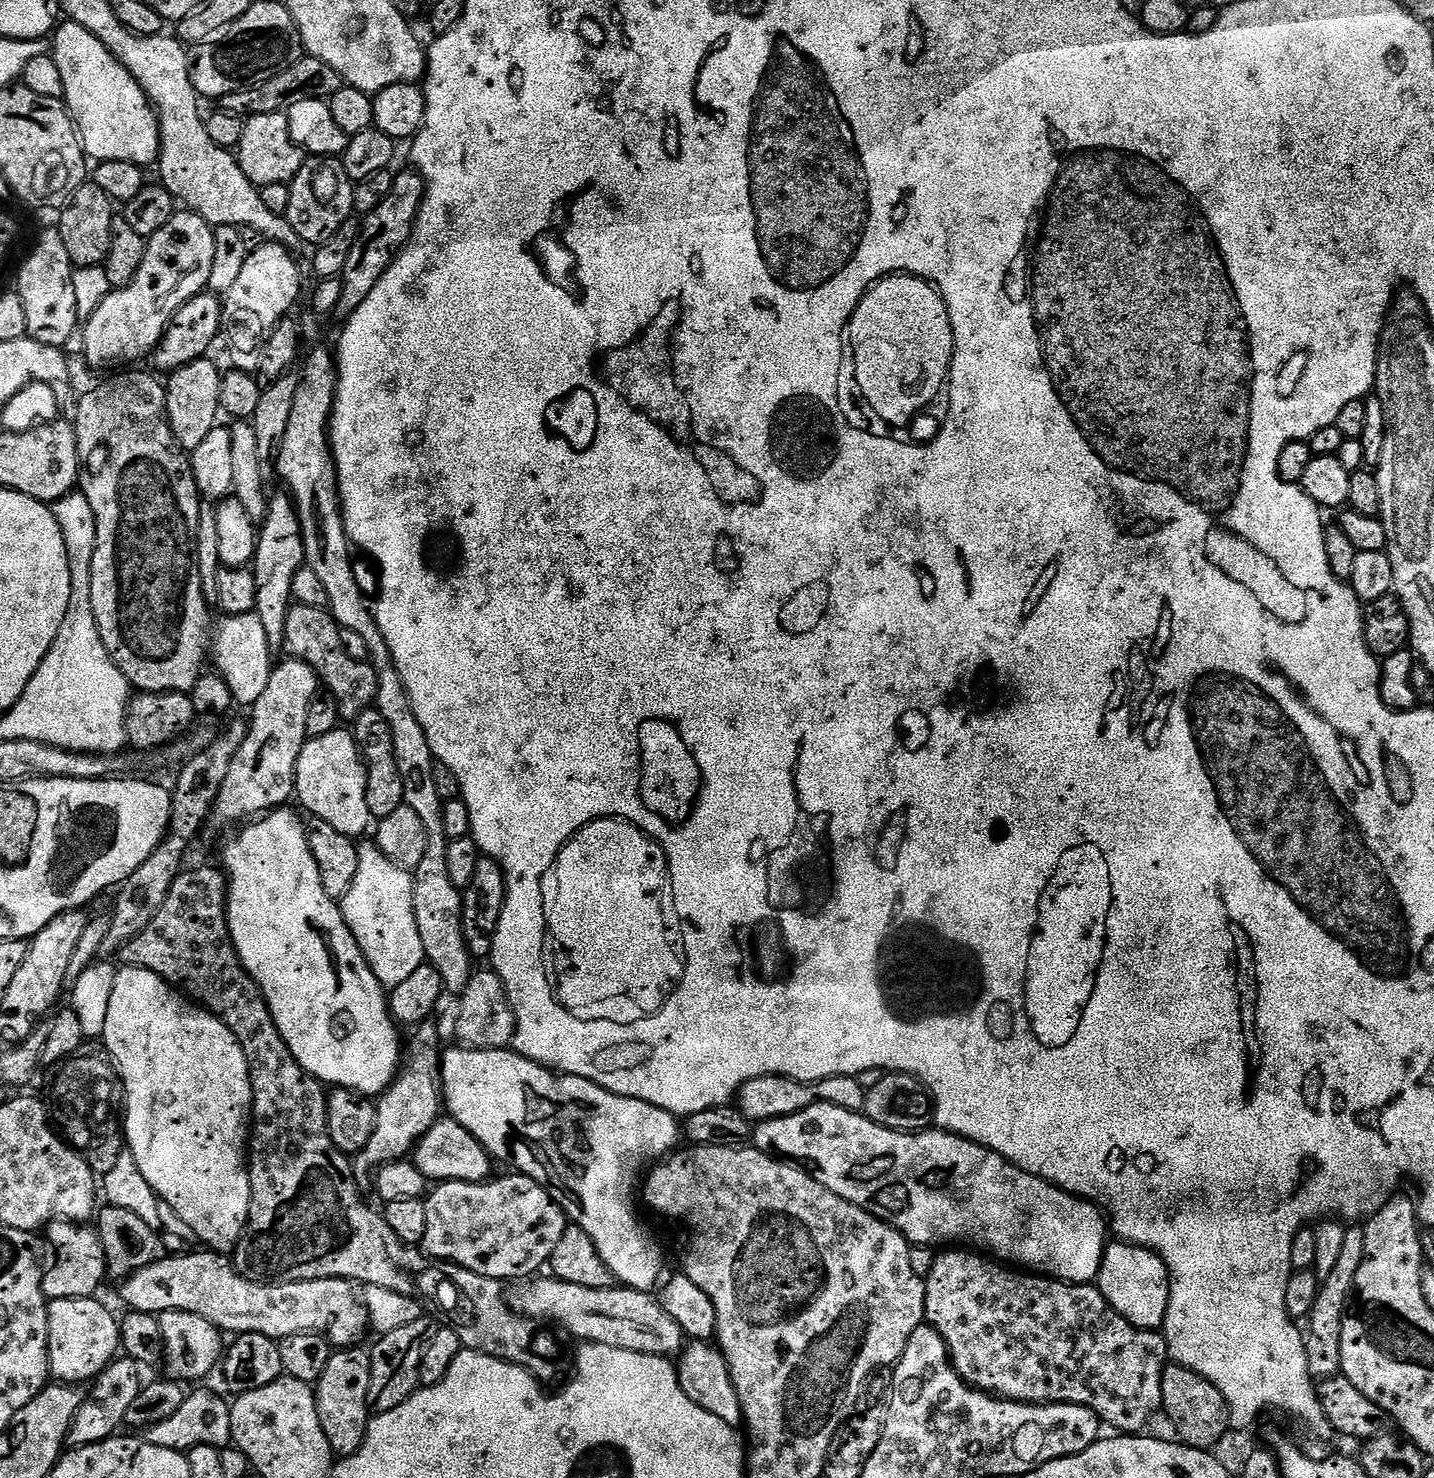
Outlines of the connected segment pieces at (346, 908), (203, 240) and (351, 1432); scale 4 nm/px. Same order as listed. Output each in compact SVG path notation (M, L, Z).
M374 842L359 845L358 854L358 874L354 877L354 886L339 901L340 913L344 916L346 926L350 934L358 942L370 970L374 970L374 978L386 990L391 990L402 986L418 966L422 966L426 961L422 950L422 934L418 934L418 921L414 919L414 876L407 868L402 868L386 854Z
M177 210L170 218L170 222L166 222L166 226L162 226L162 230L158 230L158 234L154 234L148 240L148 249L144 255L142 266L138 266L138 274L134 274L134 282L130 282L130 286L125 288L118 288L112 290L107 298L101 303L88 322L83 325L82 333L85 340L85 350L83 352L83 359L88 359L88 364L92 368L112 368L108 370L116 370L121 366L132 366L135 360L140 360L143 356L151 357L156 351L156 347L160 345L161 338L164 337L165 330L168 329L169 324L172 323L174 314L186 302L190 302L198 295L201 295L207 289L208 279L210 278L210 266L214 263L214 228L213 225L207 224L200 215L196 212L189 212L187 210Z
M364 1346L333 1351L330 1362L326 1362L326 1370L322 1370L322 1378L318 1378L314 1385L318 1422L322 1422L322 1434L326 1434L326 1442L330 1442L332 1455L336 1458L354 1455L368 1433L372 1358L367 1347L360 1347Z

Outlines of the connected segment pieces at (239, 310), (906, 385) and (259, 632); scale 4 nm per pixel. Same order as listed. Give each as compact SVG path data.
M261 242L258 250L249 252L234 286L223 293L222 336L228 339L228 356L233 369L255 373L268 333L295 306L300 296L300 268L292 256L295 255L281 244Z
M886 276L874 284L849 317L846 338L852 342L856 384L873 412L881 419L880 422L889 427L910 423L949 379L954 354L954 330L950 326L950 314L939 290L917 276Z
M255 612L242 614L241 616L224 616L221 624L217 626L216 633L212 636L212 660L215 671L220 673L232 691L232 699L237 705L251 706L262 698L262 690L266 690L266 682L270 682L270 674L274 667L274 653L270 650L266 629L262 627L262 618L258 618Z

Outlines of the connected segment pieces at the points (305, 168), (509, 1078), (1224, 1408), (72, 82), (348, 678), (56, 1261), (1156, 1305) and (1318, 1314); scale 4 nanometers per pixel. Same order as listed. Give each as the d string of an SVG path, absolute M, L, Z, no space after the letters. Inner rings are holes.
M309 155L288 189L290 206L286 215L290 226L294 226L294 234L298 234L305 245L326 242L326 238L331 238L340 229L342 222L353 219L354 182L346 174L343 159Z
M455 1047L443 1053L439 1074L447 1115L470 1130L489 1156L513 1164L519 1175L541 1184L558 1201L569 1221L586 1230L602 1254L602 1262L606 1262L623 1287L652 1292L661 1279L664 1252L640 1225L636 1213L638 1181L645 1171L644 1164L663 1161L681 1143L682 1128L677 1117L658 1106L650 1106L650 1102L614 1094L586 1078L554 1072L515 1050Z
M1175 1362L1169 1363L1162 1374L1162 1410L1175 1423L1180 1440L1189 1448L1215 1449L1215 1444L1230 1432L1228 1403L1222 1394L1206 1378Z
M71 22L64 25L51 37L50 55L54 62L58 62L58 71L62 74L62 86L64 87L63 101L69 112L72 113L77 132L80 133L80 142L84 145L85 157L93 161L117 160L118 162L134 162L141 166L155 165L160 158L160 123L156 117L156 109L152 101L142 90L142 86L114 58L90 30Z
M293 603L289 608L284 635L287 655L291 659L306 662L306 666L316 671L317 681L327 692L334 694L341 721L355 722L364 711L376 703L376 670L371 663L363 659L355 660L348 653L344 639L346 636L339 622L327 608L302 606L298 603Z
M54 1220L51 1224L47 1225L46 1233L48 1232L48 1240L46 1236L46 1244L48 1247L48 1244L50 1247L52 1247L52 1265L49 1263L47 1267L45 1267L44 1270L44 1294L45 1297L49 1301L54 1300L61 1300L62 1298L82 1298L83 1296L90 1296L95 1297L97 1295L96 1292L100 1288L100 1283L103 1282L103 1280L106 1280L106 1261L104 1258L104 1247L100 1245L100 1238L99 1235L95 1229L95 1227L89 1226L87 1223L84 1222L77 1222L74 1220Z
M1112 1242L1105 1247L1098 1277L1100 1293L1134 1326L1160 1330L1170 1316L1172 1280L1168 1277L1166 1262L1151 1248L1137 1244Z
M1352 1226L1346 1231L1342 1242L1342 1251L1338 1262L1334 1262L1334 1270L1323 1277L1318 1290L1318 1302L1314 1302L1314 1310L1306 1318L1307 1335L1304 1338L1306 1346L1306 1362L1310 1374L1317 1381L1329 1380L1331 1376L1341 1375L1342 1366L1342 1322L1344 1313L1348 1311L1352 1299L1354 1278L1358 1278L1358 1266L1362 1266L1362 1258L1366 1254L1366 1238L1363 1227Z

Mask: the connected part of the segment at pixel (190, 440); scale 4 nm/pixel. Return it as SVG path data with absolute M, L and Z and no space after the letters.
M201 358L182 366L177 372L167 377L164 393L166 394L166 406L168 407L168 421L172 427L172 433L185 453L191 454L202 438L210 434L218 426L216 419L221 419L220 395L222 394L222 382L220 377L222 368L212 361L212 358Z

